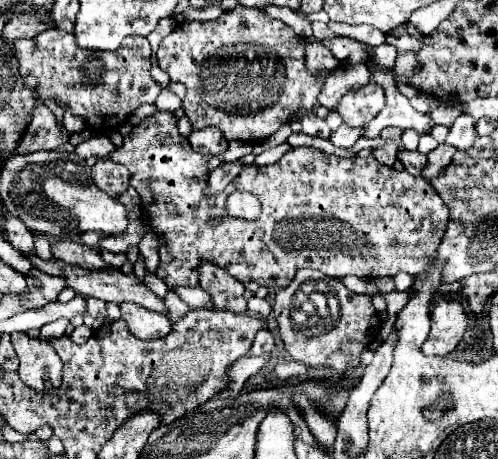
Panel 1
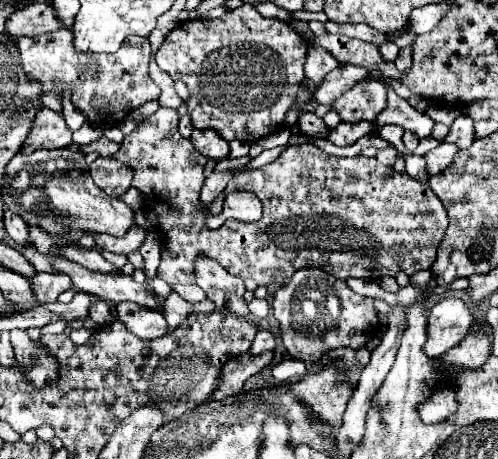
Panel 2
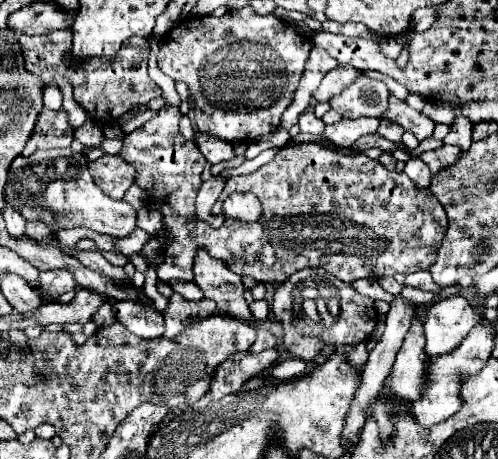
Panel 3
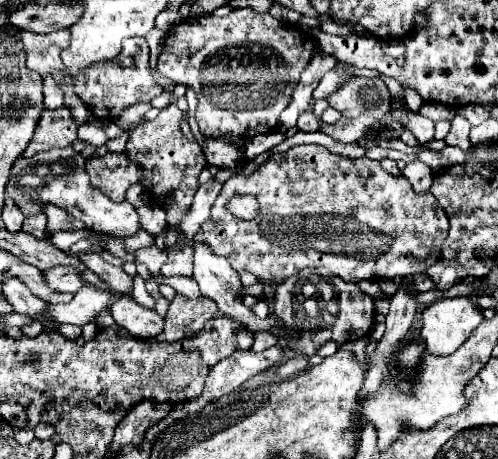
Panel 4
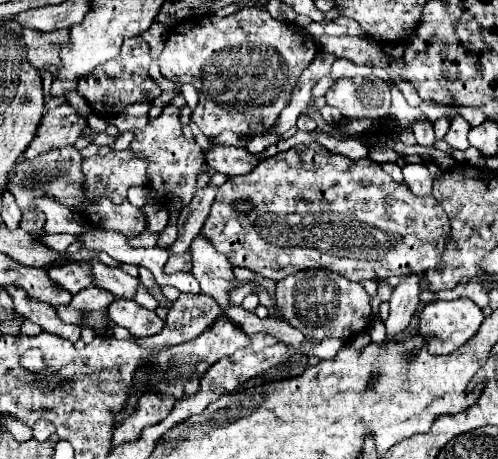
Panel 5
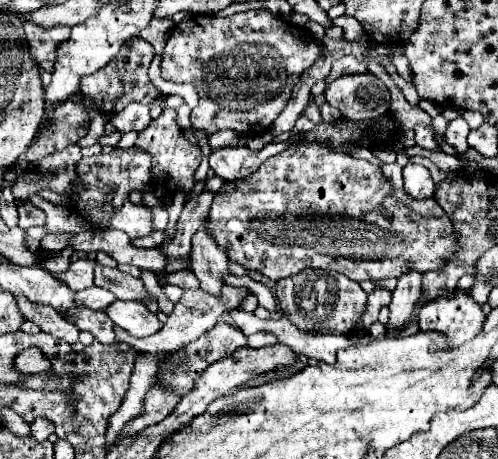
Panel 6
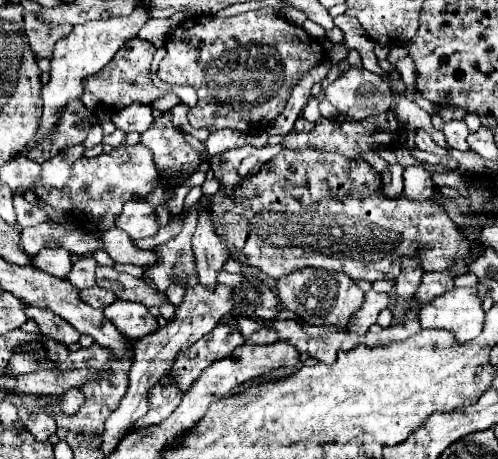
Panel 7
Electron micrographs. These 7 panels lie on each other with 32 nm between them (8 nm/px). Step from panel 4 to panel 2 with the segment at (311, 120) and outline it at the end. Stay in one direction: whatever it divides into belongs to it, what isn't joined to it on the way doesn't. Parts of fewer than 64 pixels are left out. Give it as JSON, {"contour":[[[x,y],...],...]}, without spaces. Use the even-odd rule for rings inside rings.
{"contour":[[[304,112],[298,118],[300,124],[300,132],[308,134],[308,136],[318,136],[318,138],[326,138],[328,136],[328,126],[324,124],[322,118],[318,118],[314,112]]]}

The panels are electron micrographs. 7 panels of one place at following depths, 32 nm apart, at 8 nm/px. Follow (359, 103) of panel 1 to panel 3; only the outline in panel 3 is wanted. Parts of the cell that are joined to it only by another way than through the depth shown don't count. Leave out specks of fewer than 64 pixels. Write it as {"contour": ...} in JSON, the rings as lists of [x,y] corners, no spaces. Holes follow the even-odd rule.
{"contour":[[[360,76],[352,86],[348,86],[340,96],[330,100],[332,110],[336,110],[342,118],[360,118],[372,116],[378,118],[384,108],[388,108],[388,88],[380,80],[372,80],[368,76]]]}

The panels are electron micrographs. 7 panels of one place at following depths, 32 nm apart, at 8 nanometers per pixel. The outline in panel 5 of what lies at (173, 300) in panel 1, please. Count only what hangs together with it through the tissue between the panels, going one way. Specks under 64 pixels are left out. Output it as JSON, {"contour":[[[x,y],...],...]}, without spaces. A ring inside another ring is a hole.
{"contour":[[[180,294],[168,310],[164,330],[156,336],[136,340],[132,338],[128,330],[115,323],[111,325],[111,328],[114,337],[119,340],[134,340],[136,344],[144,348],[166,348],[166,346],[194,340],[196,336],[200,336],[200,332],[204,332],[204,328],[208,328],[208,324],[212,324],[212,320],[218,320],[220,314],[222,312],[220,308],[216,308],[216,300],[212,300],[210,296]]]}

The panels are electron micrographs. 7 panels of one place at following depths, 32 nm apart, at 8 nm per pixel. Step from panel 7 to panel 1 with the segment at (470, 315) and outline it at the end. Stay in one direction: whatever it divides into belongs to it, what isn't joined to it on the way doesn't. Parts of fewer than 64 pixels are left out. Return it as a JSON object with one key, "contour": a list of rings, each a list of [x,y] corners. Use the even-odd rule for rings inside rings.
{"contour":[[[440,300],[430,312],[430,334],[422,344],[424,356],[446,356],[462,340],[468,328],[468,314],[458,300]]]}

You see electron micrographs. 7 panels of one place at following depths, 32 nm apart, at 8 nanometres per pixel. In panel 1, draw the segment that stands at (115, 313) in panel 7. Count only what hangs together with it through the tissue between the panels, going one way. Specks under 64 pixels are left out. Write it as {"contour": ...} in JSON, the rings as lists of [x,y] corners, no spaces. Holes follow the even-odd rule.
{"contour":[[[120,304],[120,310],[122,320],[126,320],[130,332],[136,334],[140,340],[158,340],[168,336],[168,332],[172,330],[172,324],[166,316],[136,308],[136,304]]]}

